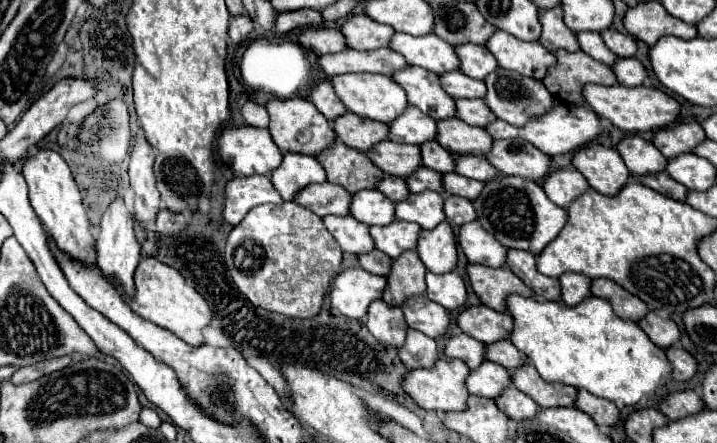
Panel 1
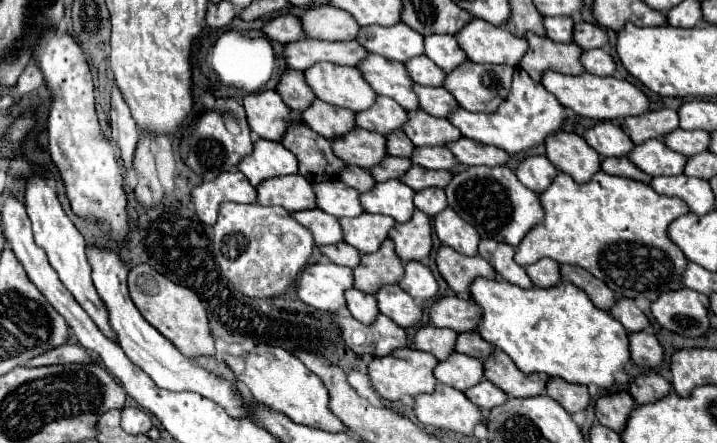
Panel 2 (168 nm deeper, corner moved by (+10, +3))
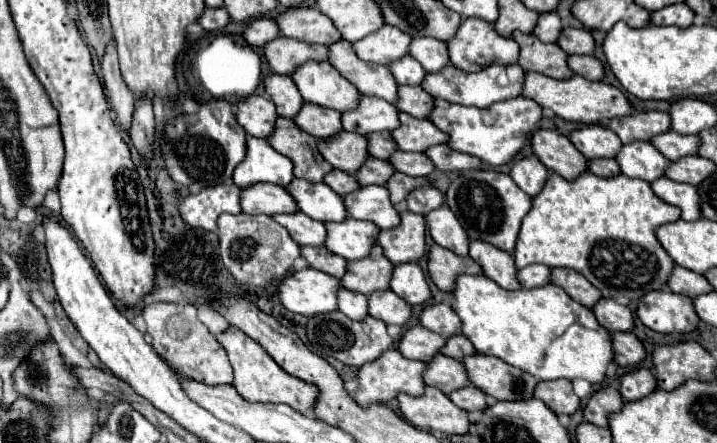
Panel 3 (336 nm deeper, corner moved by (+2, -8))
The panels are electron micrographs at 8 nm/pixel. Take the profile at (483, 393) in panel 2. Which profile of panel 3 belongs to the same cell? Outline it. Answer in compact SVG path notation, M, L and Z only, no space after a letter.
M473 385L463 387L463 389L459 389L459 391L453 391L453 395L449 395L449 399L451 399L455 405L459 405L461 409L469 411L469 413L471 413L471 411L485 411L485 409L489 407L487 395L481 393L481 389L479 389L479 387L473 387Z

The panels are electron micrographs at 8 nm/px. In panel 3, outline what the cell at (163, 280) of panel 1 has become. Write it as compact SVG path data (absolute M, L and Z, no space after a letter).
M155 301L143 307L143 317L147 323L147 335L151 339L153 349L183 377L197 379L207 385L217 383L233 383L233 371L225 349L219 341L209 333L209 329L199 321L197 307L191 303L167 303Z

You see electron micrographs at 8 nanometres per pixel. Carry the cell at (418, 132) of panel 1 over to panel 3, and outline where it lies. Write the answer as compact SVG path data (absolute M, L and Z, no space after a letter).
M363 95L355 111L343 113L343 129L359 135L371 135L377 131L395 131L399 125L401 121L397 107L375 97Z

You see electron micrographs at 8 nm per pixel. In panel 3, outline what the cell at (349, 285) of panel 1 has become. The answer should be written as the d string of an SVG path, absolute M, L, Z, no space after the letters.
M303 269L279 283L279 299L285 309L299 315L321 315L337 311L341 279L317 269Z

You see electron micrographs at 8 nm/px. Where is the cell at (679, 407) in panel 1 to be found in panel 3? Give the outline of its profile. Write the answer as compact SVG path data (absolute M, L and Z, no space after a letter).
M639 367L639 369L621 377L621 395L629 403L651 395L655 389L657 389L657 379L645 367Z

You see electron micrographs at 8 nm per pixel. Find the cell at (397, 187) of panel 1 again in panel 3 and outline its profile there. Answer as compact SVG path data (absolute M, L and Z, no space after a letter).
M339 169L331 171L329 175L325 175L323 181L325 181L333 191L337 191L339 195L349 195L349 191L357 191L357 187L361 187L359 181L357 181L353 175L343 173L343 171L339 171Z

